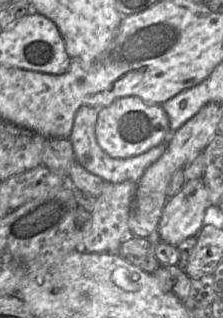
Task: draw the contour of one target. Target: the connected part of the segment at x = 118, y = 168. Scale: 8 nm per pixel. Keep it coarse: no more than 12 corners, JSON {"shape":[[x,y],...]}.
{"shape":[[83,105],[69,140],[75,160],[105,182],[136,182],[171,140],[140,155],[113,158],[96,141],[102,108]]}

